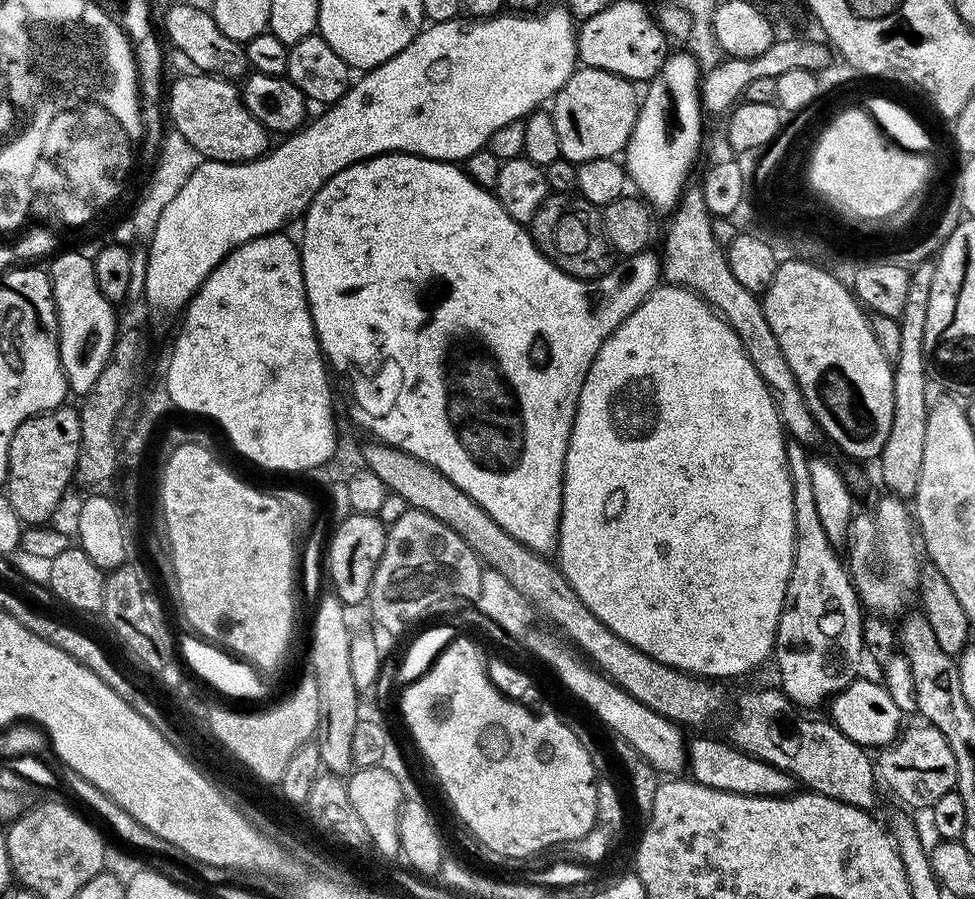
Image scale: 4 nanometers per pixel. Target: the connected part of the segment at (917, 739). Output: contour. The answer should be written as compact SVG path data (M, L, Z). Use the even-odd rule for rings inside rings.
M924 722L921 725L921 728L905 727L892 743L879 749L874 760L874 767L883 787L885 784L902 803L909 804L912 808L928 810L934 802L938 802L938 798L942 798L942 794L955 789L958 770L954 762L954 750L950 750L950 742L946 742L946 738L942 738L940 731L933 728L931 724Z

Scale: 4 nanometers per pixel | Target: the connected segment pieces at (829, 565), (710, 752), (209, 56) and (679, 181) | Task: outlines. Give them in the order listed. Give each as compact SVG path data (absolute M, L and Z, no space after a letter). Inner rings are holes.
M794 439L787 441L788 445L788 473L792 479L792 493L794 494L794 566L792 567L792 573L790 574L790 582L786 586L786 594L784 595L784 608L780 612L778 618L778 626L776 627L776 643L774 645L774 661L776 660L776 668L780 671L780 683L779 687L783 693L789 697L789 699L795 705L801 709L810 710L808 708L816 708L820 703L827 701L829 698L836 696L850 684L852 680L857 679L858 673L856 672L860 668L860 659L865 659L865 651L863 644L863 622L865 620L865 613L862 611L862 605L860 603L860 595L856 593L856 588L852 584L852 577L846 567L845 561L838 553L837 545L830 542L830 538L826 538L826 530L822 526L822 518L818 514L817 506L814 502L814 494L812 493L812 487L810 483L810 466L808 461L810 459L810 452L805 445L798 443Z
M696 738L687 743L687 769L689 775L700 785L751 796L787 796L793 791L794 781L790 774L786 774L760 759L754 759L731 743L721 740Z
M172 4L164 16L164 32L168 40L193 64L195 71L209 76L219 76L222 80L243 81L248 75L248 59L244 53L244 44L229 42L226 34L218 30L211 11L195 8L192 4Z
M673 51L665 60L658 75L652 77L647 85L648 93L643 93L642 103L639 105L639 112L636 124L632 128L628 145L622 152L622 163L627 171L628 179L634 185L635 191L653 209L668 208L675 209L682 199L682 193L689 183L688 171L700 152L700 143L704 140L704 119L706 113L700 102L700 82L702 79L702 68L698 60L689 55L687 51Z

